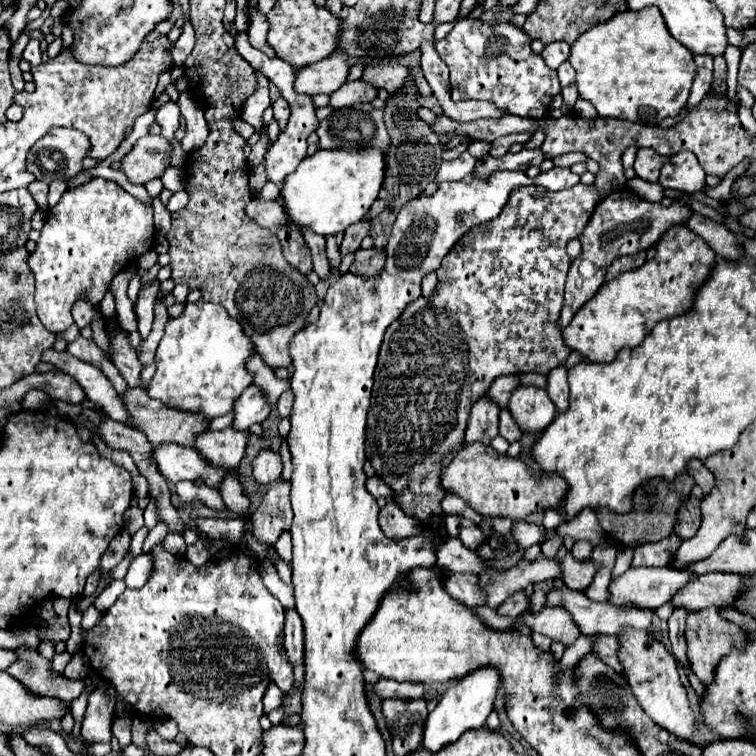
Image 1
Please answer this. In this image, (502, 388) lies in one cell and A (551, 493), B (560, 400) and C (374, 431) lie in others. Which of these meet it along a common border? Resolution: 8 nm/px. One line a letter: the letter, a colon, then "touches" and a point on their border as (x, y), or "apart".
A: apart
B: apart
C: touches (496, 378)

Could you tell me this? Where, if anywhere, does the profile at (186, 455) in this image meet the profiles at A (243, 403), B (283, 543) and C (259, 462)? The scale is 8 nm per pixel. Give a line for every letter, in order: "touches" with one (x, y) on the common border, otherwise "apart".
A: apart
B: apart
C: apart

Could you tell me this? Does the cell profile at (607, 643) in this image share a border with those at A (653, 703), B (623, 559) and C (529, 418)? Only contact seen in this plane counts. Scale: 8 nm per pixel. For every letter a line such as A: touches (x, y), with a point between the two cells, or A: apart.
A: touches (618, 652)
B: apart
C: apart

